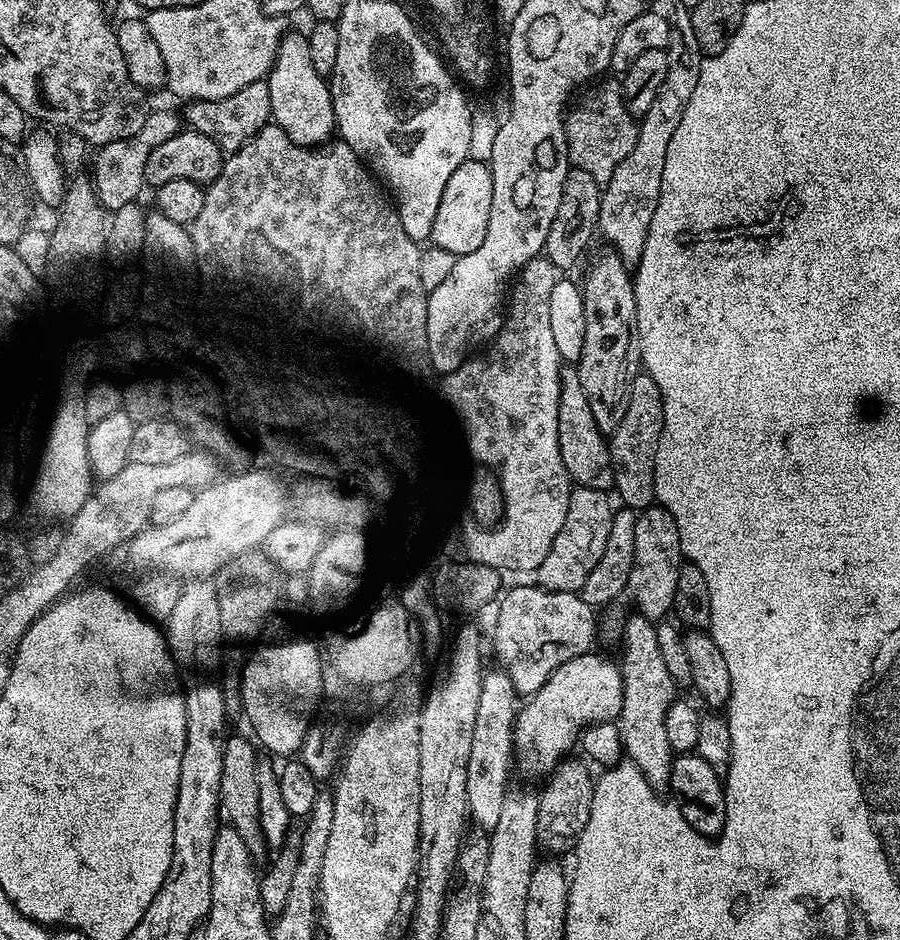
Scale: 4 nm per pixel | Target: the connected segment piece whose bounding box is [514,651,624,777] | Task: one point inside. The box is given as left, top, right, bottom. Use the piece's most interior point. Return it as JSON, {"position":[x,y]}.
{"position":[588,690]}

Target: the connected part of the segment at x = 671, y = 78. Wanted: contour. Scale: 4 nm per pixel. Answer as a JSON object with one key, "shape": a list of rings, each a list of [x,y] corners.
{"shape":[[[678,6],[671,13],[672,38],[666,49],[669,69],[654,103],[641,117],[634,150],[626,156],[625,161],[614,170],[614,178],[602,192],[602,210],[600,211],[599,231],[609,240],[611,247],[629,268],[637,267],[643,258],[646,240],[649,236],[650,224],[654,211],[661,197],[662,171],[665,170],[666,153],[670,140],[682,118],[686,116],[686,105],[690,102],[694,89],[698,86],[704,55],[694,36],[691,22],[691,11]]]}

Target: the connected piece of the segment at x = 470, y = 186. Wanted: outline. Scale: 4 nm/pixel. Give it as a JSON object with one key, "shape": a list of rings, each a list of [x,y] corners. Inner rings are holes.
{"shape":[[[465,160],[458,170],[454,170],[454,174],[450,174],[450,182],[446,182],[446,190],[442,190],[442,202],[434,222],[431,243],[437,248],[450,250],[456,257],[478,250],[492,221],[493,202],[494,178],[491,167],[482,160]]]}

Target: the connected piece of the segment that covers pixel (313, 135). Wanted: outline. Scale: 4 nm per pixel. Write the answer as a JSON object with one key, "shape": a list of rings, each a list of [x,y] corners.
{"shape":[[[285,31],[276,48],[276,61],[266,77],[270,90],[272,120],[291,140],[305,146],[320,146],[333,139],[337,131],[334,102],[329,81],[318,74],[314,58],[310,58],[310,46],[303,31]]]}

